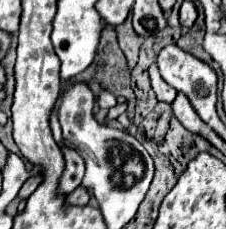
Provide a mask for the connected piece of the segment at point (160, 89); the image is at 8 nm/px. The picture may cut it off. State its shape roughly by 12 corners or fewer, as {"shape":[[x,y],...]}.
{"shape":[[157,64],[149,68],[157,100],[171,104],[177,90],[159,76]]}

